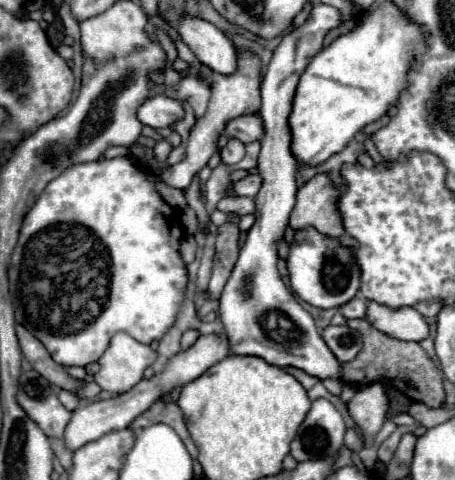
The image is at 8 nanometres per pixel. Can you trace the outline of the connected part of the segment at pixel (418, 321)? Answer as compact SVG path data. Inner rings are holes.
M370 302L366 310L366 318L380 332L398 338L398 340L414 340L420 342L428 336L428 324L418 310L408 308L388 308L386 304Z

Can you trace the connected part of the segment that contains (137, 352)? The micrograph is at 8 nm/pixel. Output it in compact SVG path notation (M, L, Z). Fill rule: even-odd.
M120 332L102 354L100 370L94 374L94 380L102 390L124 394L142 380L144 370L152 366L154 360L156 352L150 346L140 344L132 336Z

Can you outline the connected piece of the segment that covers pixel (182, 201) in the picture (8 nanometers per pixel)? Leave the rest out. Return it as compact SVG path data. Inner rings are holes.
M158 186L162 198L172 206L172 208L186 208L186 198L181 190L176 190L169 186Z

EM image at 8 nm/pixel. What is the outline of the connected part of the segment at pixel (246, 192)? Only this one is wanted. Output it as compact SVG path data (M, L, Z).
M250 174L250 176L246 176L244 180L234 182L232 186L234 186L234 190L236 190L240 196L250 196L250 198L254 198L254 196L258 194L258 190L262 188L262 180L260 180L260 174Z

